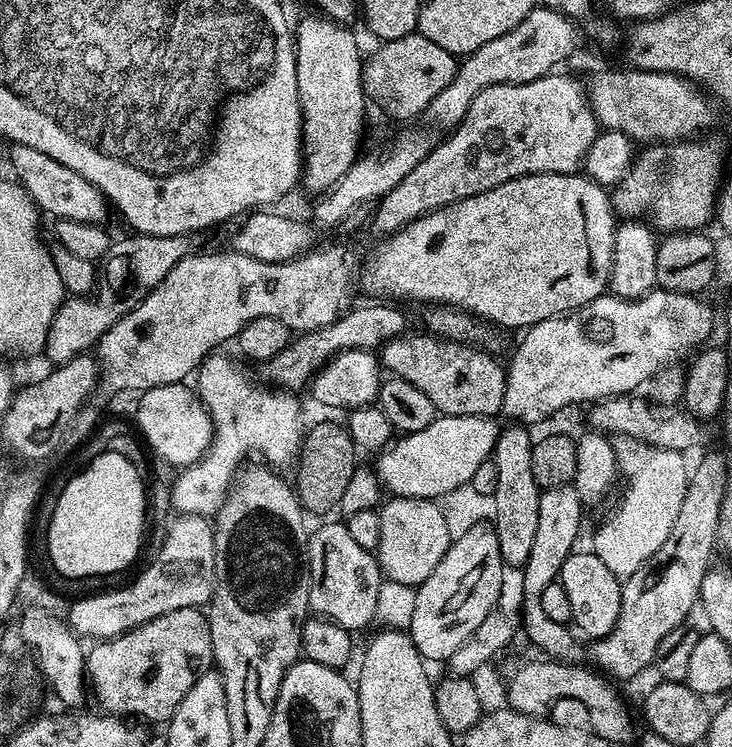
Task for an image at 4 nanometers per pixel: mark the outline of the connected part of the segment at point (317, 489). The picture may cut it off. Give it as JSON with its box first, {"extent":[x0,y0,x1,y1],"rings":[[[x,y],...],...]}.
{"extent":[294,422,358,514],"rings":[[[320,422],[301,441],[301,450],[296,460],[296,480],[294,490],[300,505],[307,513],[326,514],[340,505],[343,491],[356,467],[358,450],[343,425],[332,422]]]}

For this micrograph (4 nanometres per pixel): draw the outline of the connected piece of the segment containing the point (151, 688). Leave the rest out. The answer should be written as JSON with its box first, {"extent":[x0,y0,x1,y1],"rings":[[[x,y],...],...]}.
{"extent":[86,608,213,721],"rings":[[[199,608],[174,610],[112,640],[101,640],[86,652],[90,692],[105,713],[141,721],[172,719],[174,710],[190,694],[190,686],[213,667],[207,615]]]}

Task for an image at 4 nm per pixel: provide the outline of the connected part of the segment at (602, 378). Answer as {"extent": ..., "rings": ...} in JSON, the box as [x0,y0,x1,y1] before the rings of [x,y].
{"extent":[503,286,712,426],"rings":[[[657,286],[641,300],[623,300],[605,294],[577,308],[575,312],[533,324],[521,335],[524,337],[513,350],[512,361],[506,364],[503,419],[520,426],[533,426],[550,419],[555,412],[571,404],[588,406],[608,400],[611,396],[626,396],[640,390],[651,376],[658,375],[671,360],[684,355],[687,357],[693,350],[699,349],[705,343],[703,340],[711,334],[712,308],[700,299],[704,298],[691,292],[668,292]]]}

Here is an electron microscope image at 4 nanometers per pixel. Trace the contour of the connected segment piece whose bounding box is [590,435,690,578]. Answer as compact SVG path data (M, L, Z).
M613 435L611 441L619 471L628 475L628 485L616 513L605 522L604 528L597 530L590 548L602 558L610 574L627 578L654 555L670 534L682 486L689 480L690 464L684 461L685 453L655 448L638 438Z

